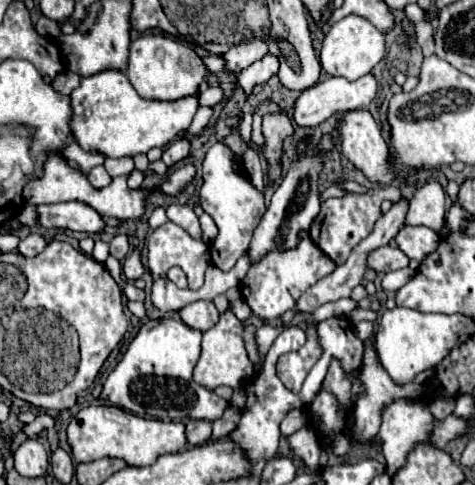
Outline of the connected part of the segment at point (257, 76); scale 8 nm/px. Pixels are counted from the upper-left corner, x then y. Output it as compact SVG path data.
M267 53L263 59L255 61L247 69L243 69L237 81L245 89L245 95L249 95L255 85L269 81L273 75L277 75L277 71L279 71L279 59L271 53Z

